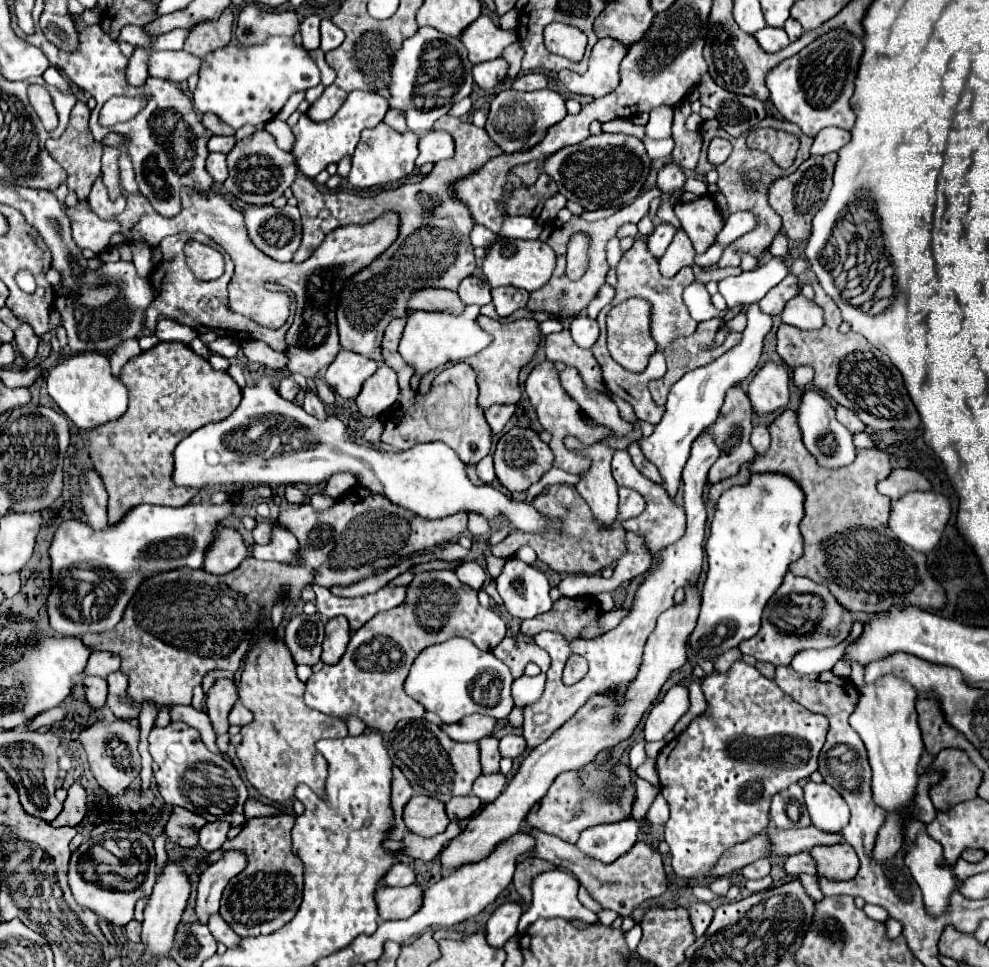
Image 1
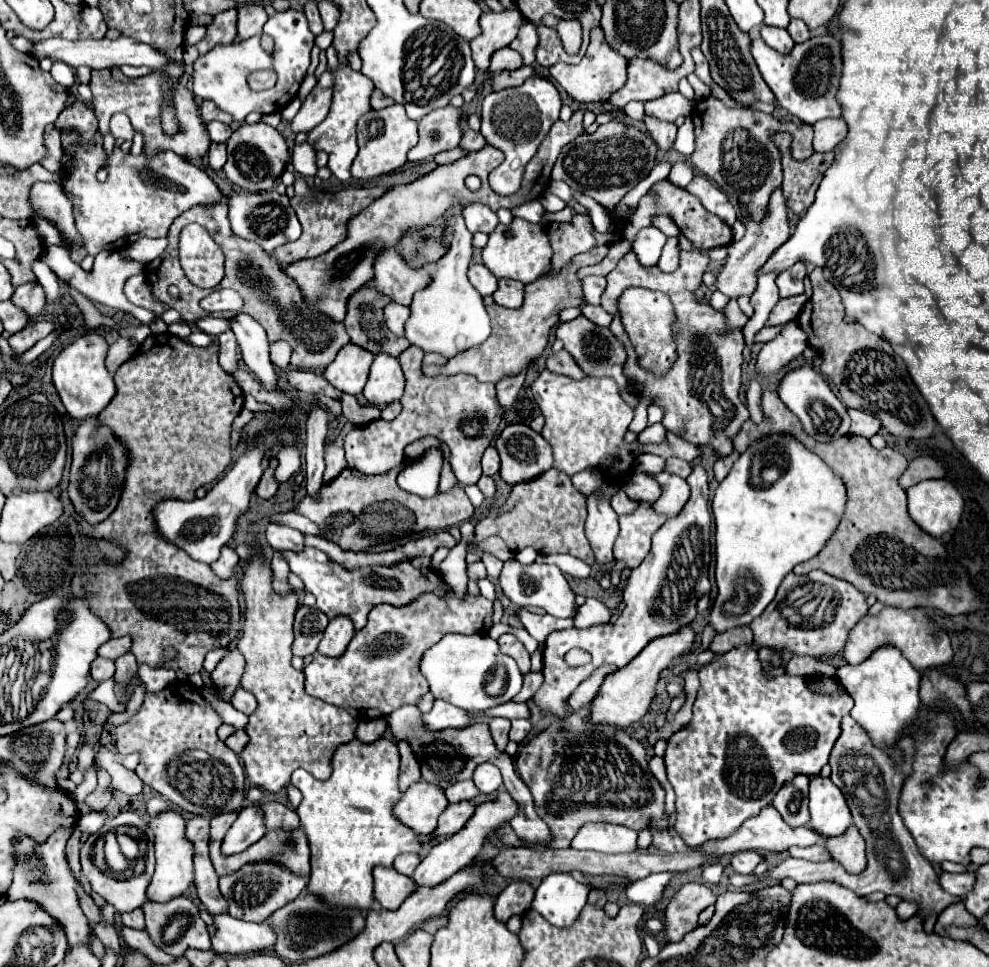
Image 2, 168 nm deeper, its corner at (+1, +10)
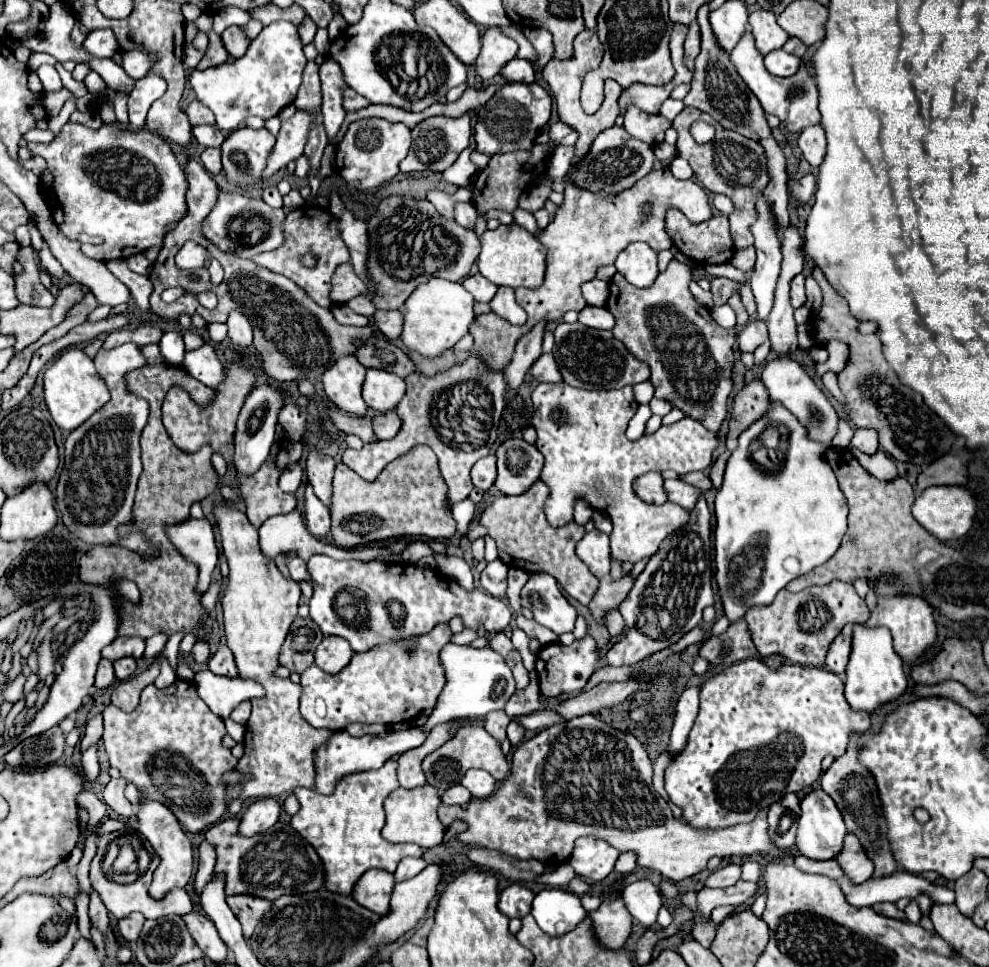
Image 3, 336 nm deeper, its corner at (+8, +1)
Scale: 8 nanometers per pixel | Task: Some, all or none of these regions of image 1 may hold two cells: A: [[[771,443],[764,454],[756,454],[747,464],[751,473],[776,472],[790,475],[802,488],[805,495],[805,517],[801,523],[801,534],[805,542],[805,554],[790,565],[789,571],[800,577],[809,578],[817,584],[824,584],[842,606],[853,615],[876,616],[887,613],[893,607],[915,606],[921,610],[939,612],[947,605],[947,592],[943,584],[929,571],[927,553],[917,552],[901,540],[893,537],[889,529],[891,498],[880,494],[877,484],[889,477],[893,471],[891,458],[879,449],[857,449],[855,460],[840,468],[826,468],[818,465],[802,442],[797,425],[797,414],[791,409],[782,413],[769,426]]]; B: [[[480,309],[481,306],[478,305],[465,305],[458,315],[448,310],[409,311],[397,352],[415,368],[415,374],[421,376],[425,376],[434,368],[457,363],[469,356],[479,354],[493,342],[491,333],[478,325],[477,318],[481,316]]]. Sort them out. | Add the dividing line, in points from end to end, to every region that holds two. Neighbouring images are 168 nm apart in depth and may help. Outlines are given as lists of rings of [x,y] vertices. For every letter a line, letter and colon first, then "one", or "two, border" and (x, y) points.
A: one
B: one

